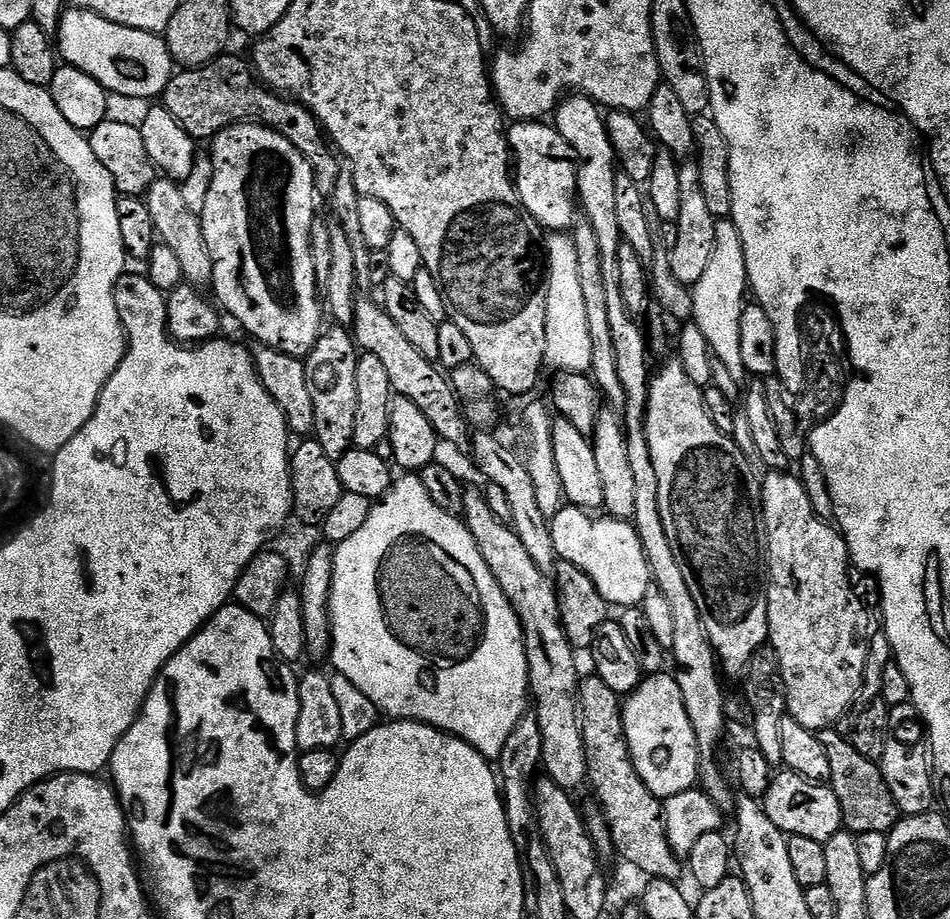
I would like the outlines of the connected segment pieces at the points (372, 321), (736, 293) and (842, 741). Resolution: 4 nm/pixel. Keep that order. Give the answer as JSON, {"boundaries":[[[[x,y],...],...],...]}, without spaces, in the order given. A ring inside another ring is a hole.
{"boundaries":[[[[357,299],[350,331],[360,352],[374,354],[390,377],[390,386],[396,396],[406,398],[422,410],[426,422],[434,426],[436,435],[445,445],[467,449],[470,444],[470,428],[464,419],[459,398],[452,388],[451,379],[433,361],[424,357],[405,336],[398,325],[390,319],[390,314],[376,301]],[[444,375],[444,376],[443,376]]],[[[717,219],[714,230],[714,254],[710,254],[710,262],[702,273],[702,278],[691,285],[693,296],[693,312],[691,319],[702,330],[706,342],[710,342],[715,363],[719,367],[730,370],[736,381],[745,379],[742,366],[742,310],[749,295],[748,275],[746,274],[746,254],[742,250],[742,238],[738,234],[738,226],[730,219]]],[[[835,727],[823,728],[818,733],[822,746],[826,750],[826,759],[830,762],[830,778],[828,784],[838,798],[838,806],[842,806],[844,828],[861,836],[862,834],[887,834],[902,819],[898,802],[894,802],[894,794],[890,794],[890,786],[886,786],[886,778],[882,778],[877,761],[862,758],[858,750],[854,750],[851,739],[844,736]]]]}

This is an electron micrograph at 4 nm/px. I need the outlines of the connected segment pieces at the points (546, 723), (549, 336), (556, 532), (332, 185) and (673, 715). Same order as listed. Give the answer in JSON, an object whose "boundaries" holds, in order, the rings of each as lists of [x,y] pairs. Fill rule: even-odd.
{"boundaries":[[[[465,487],[462,519],[470,530],[482,558],[486,558],[490,574],[494,574],[502,594],[506,594],[516,617],[520,619],[520,628],[524,632],[524,649],[528,655],[530,700],[534,705],[534,715],[542,734],[543,771],[547,779],[558,782],[558,786],[577,790],[576,788],[582,787],[588,780],[586,746],[582,742],[578,703],[582,676],[581,673],[576,673],[577,653],[566,638],[553,581],[537,566],[534,558],[530,558],[530,553],[527,552],[526,546],[522,546],[516,531],[503,524],[494,515],[494,510],[490,510],[479,487]]],[[[554,232],[546,240],[546,279],[548,297],[546,298],[546,360],[553,364],[557,373],[587,373],[590,369],[590,329],[586,319],[586,305],[582,299],[582,285],[578,275],[578,253],[574,251],[571,235]]],[[[571,506],[560,508],[550,523],[557,557],[585,572],[608,605],[616,607],[617,604],[620,610],[643,605],[646,590],[653,587],[652,571],[635,524]]],[[[217,55],[215,60],[200,68],[185,68],[173,74],[164,91],[162,107],[170,110],[170,114],[178,118],[178,126],[198,142],[211,141],[212,137],[234,124],[259,122],[266,128],[273,128],[302,154],[302,158],[306,158],[306,162],[310,162],[317,193],[321,197],[335,197],[342,160],[330,147],[312,111],[305,104],[265,87],[254,75],[247,59],[239,60],[228,55]]],[[[668,670],[645,675],[639,686],[628,693],[622,707],[628,749],[646,790],[665,801],[674,794],[697,787],[700,751],[675,675]]]]}

